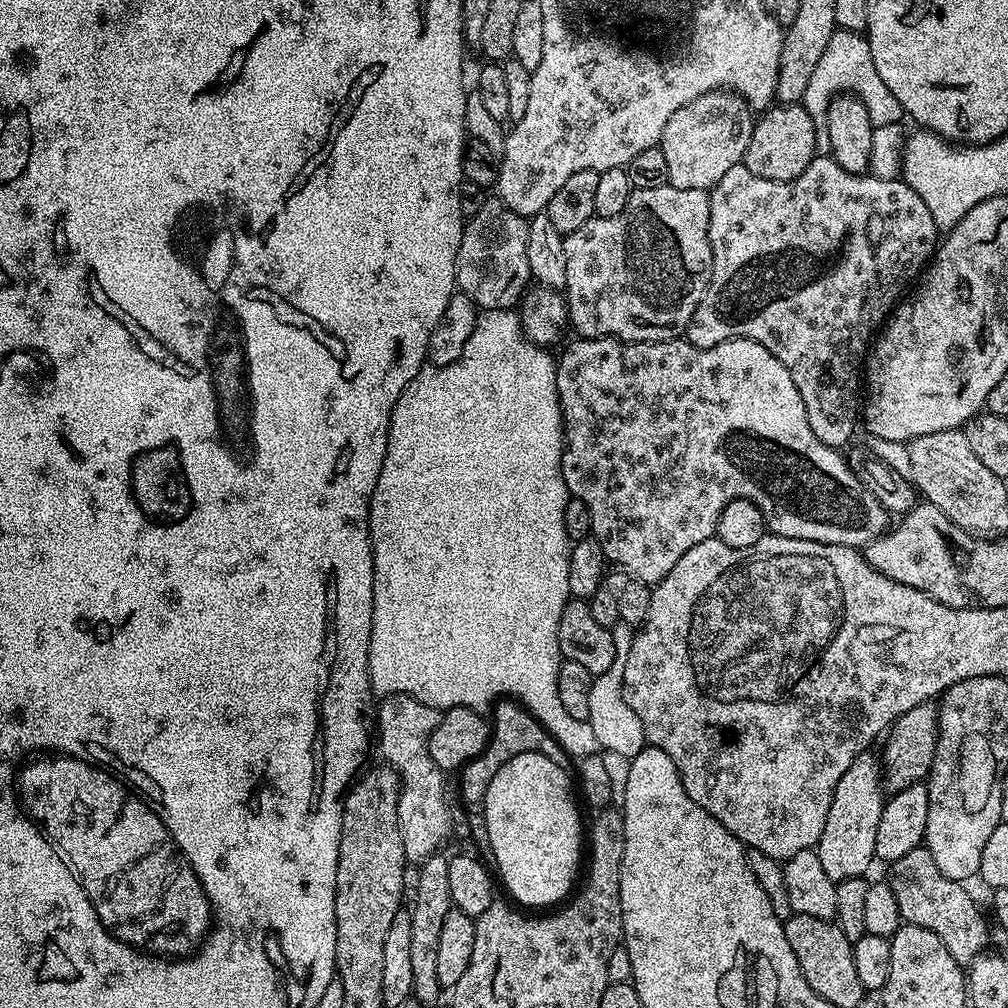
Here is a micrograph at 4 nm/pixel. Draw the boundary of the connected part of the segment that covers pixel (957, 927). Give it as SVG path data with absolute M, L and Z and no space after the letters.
M926 846L910 850L910 854L891 861L890 868L890 883L894 898L898 898L898 910L903 923L922 926L938 934L946 950L950 950L950 958L954 958L954 962L961 966L971 965L973 960L985 955L990 944L989 921L986 916L984 921L975 898L964 889L967 887L959 880L946 878L946 874L938 870L938 865L934 858L930 858L930 850Z

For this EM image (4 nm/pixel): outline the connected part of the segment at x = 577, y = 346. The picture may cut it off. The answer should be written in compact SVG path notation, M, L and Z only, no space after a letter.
M610 336L576 338L573 339L573 341L573 344L570 345L561 356L558 356L558 359L556 360L556 385L558 386L558 398L560 399L560 411L564 413L562 478L566 482L569 493L571 493L575 499L586 502L586 506L590 510L590 518L592 519L592 536L602 546L605 561L607 561L609 565L615 566L619 571L628 572L631 576L638 578L643 584L649 586L655 586L658 582L662 582L662 578L666 578L666 574L670 574L670 570L674 570L674 562L678 562L678 558L682 558L682 554L686 554L686 550L691 550L694 546L698 546L698 542L706 542L715 537L718 514L722 514L722 506L726 506L726 502L734 502L738 498L746 498L750 502L754 502L754 506L758 506L758 510L762 510L767 531L777 536L785 536L786 538L798 538L799 540L822 542L823 544L841 544L842 546L863 549L871 540L877 540L879 536L884 535L886 529L889 527L890 513L880 505L878 498L874 498L874 494L870 494L870 490L862 481L860 481L856 472L850 470L847 459L845 459L837 449L826 446L822 442L818 442L814 430L810 430L810 418L806 418L806 406L802 402L802 394L798 394L798 386L794 386L794 378L790 374L790 370L786 370L784 363L782 363L774 354L770 354L770 350L766 350L766 346L762 346L753 340L727 340L718 346L699 348L698 346L691 344L687 338L677 338L675 340L649 340L647 342L625 342Z

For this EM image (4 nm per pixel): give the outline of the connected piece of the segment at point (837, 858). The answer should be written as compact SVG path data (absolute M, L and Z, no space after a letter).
M872 754L858 757L838 781L834 802L830 802L830 814L826 814L826 830L822 830L822 838L814 849L832 880L839 882L864 876L867 868L874 864L874 838L878 834L885 799L881 761L877 757L875 760Z

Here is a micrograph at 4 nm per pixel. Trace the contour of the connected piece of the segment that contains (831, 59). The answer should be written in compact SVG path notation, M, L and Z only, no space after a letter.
M837 28L836 33L826 42L826 50L822 53L818 66L814 66L814 75L806 85L806 94L802 101L804 109L810 114L810 118L820 122L816 126L816 151L824 154L830 149L830 138L828 137L828 111L833 100L837 96L851 94L857 96L866 106L870 114L870 122L873 128L878 126L890 126L900 124L905 119L906 113L903 106L890 94L886 82L874 70L874 58L870 54L867 35L859 32L849 32L847 28Z

